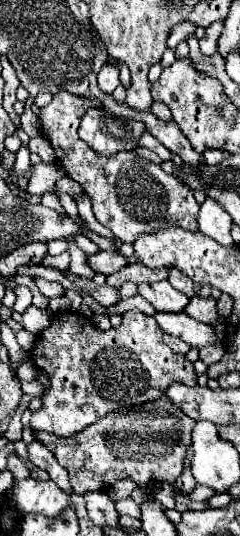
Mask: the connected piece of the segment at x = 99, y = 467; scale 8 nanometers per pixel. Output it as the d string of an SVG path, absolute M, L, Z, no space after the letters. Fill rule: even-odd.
M163 397L133 409L115 411L67 439L37 431L33 431L33 435L37 441L47 445L57 461L69 471L71 489L85 495L87 491L99 491L103 483L113 485L119 479L133 479L137 485L149 481L173 483L183 473L183 461L191 445L193 427L195 421Z

